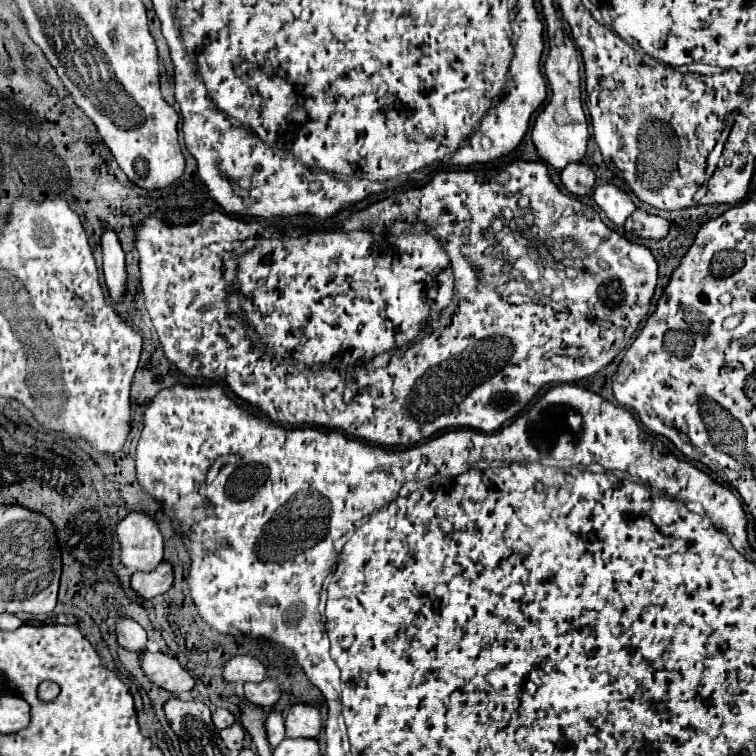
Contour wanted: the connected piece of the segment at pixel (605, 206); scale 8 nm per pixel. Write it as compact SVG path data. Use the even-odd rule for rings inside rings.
M609 183L595 187L593 199L615 225L623 225L625 219L635 209L631 195L625 193L623 189L619 189L619 187L615 187L615 185L609 185Z

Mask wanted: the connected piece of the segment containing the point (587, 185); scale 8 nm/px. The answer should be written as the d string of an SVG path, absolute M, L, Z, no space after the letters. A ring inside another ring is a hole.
M583 163L567 165L561 171L561 181L573 195L589 195L595 183L595 173L589 165Z

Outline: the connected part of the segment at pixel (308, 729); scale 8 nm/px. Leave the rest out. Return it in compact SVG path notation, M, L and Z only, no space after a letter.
M293 705L285 715L285 737L317 739L321 731L321 713L311 705Z

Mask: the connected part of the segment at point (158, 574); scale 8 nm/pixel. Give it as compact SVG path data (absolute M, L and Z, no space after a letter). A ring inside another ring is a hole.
M161 561L161 565L157 565L149 573L133 573L131 577L131 589L143 601L163 595L171 587L171 583L173 583L173 569L165 561Z

